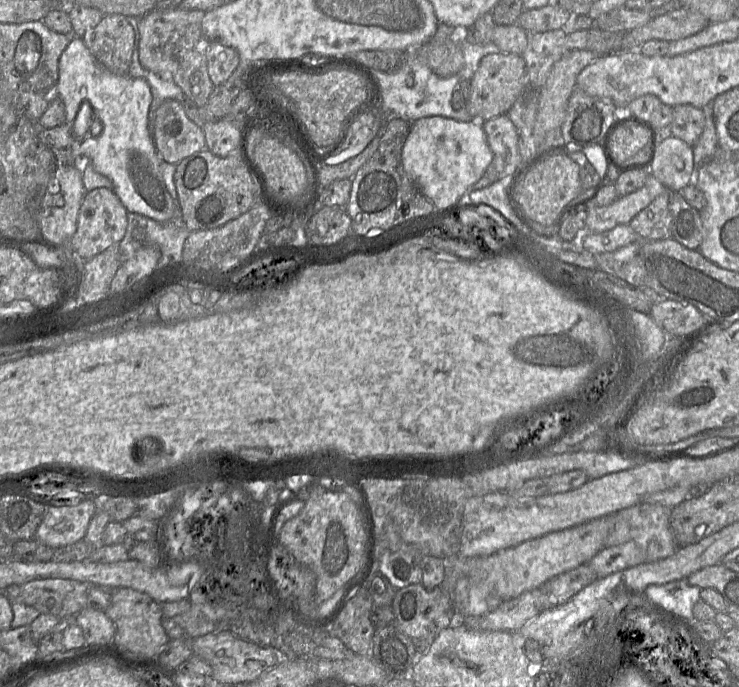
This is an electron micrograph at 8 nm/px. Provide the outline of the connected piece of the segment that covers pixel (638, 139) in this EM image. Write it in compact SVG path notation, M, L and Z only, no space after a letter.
M626 123L619 126L610 136L606 150L617 164L641 166L646 159L642 152L649 143L650 136L644 128Z

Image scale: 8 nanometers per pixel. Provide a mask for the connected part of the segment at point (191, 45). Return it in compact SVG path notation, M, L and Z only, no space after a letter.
M178 7L169 9L154 9L138 18L139 40L137 45L138 57L141 65L165 79L171 79L178 85L186 98L192 100L199 109L207 104L215 85L210 79L207 67L206 53L210 41L202 32L202 20L205 16L201 10L184 10Z

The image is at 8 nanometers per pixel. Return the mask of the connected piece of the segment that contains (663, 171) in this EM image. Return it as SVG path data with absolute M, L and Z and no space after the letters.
M669 137L657 145L647 171L670 192L681 192L694 182L696 170L693 149L682 141Z

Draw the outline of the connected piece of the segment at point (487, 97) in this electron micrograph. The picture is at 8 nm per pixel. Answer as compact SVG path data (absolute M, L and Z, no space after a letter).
M497 52L481 59L471 78L471 95L465 108L474 121L485 122L506 114L526 83L527 67L522 55Z

